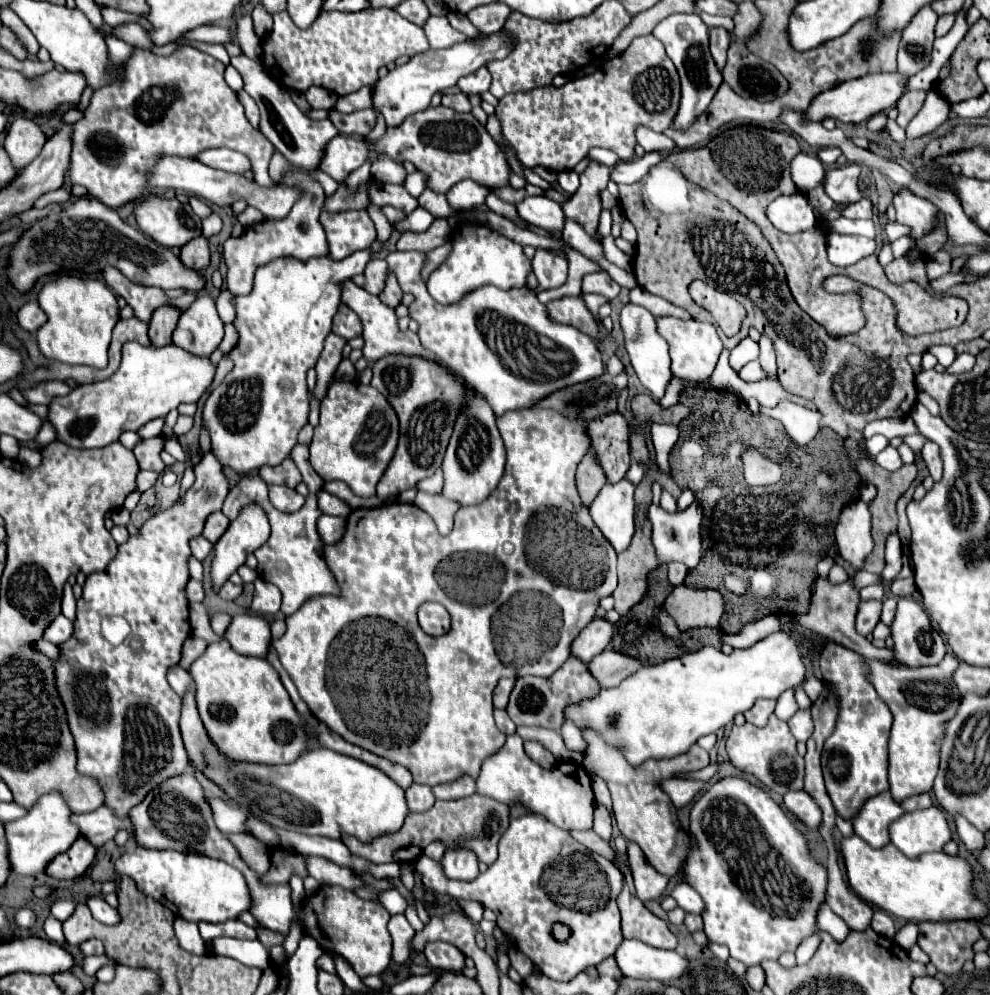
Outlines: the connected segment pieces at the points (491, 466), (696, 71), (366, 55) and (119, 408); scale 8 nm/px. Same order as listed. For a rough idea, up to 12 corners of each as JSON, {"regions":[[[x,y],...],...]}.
{"regions":[[[473,396],[441,468],[441,494],[481,504],[505,470],[495,414]],[[673,14],[653,34],[679,70],[671,128],[689,128],[723,82],[697,14]],[[391,8],[273,16],[263,66],[337,96],[429,50]],[[127,342],[111,378],[51,400],[45,420],[71,448],[197,402],[209,358]]]}

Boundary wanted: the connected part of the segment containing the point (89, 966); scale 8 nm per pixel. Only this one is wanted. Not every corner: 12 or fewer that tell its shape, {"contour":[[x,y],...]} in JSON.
{"contour":[[85,956],[81,968],[93,976],[101,966],[116,962],[107,956]]}

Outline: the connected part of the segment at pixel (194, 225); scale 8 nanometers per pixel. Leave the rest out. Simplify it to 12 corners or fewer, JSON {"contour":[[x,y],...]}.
{"contour":[[153,196],[135,208],[139,230],[165,248],[199,238],[189,204]]}

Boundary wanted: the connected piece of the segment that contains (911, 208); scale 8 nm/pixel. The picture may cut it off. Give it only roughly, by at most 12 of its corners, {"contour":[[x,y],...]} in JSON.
{"contour":[[909,188],[893,197],[896,222],[913,240],[937,226],[937,206]]}

